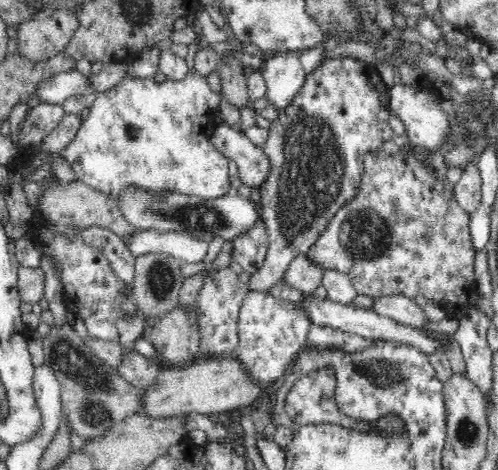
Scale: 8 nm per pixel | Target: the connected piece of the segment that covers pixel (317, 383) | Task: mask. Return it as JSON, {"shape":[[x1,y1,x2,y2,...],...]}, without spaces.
{"shape":[[319,366,311,373,298,377,287,393,287,412,299,425,321,423,351,426,334,396,336,372,332,366]]}

